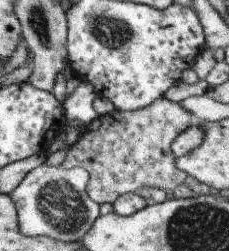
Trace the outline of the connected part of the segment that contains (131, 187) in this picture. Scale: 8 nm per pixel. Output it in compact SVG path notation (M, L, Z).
M165 97L136 111L115 109L109 115L97 115L86 124L78 140L65 152L61 165L64 169L81 167L87 171L85 192L98 205L112 203L119 195L134 193L140 188L171 190L187 175L175 166L170 144L179 133L197 122L197 117Z

